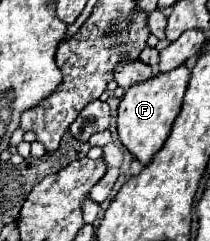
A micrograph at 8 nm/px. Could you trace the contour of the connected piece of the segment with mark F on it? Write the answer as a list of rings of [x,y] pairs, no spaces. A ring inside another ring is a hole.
[[[182,65],[176,67],[174,71],[168,73],[160,73],[144,83],[138,83],[134,87],[130,87],[118,107],[118,137],[122,141],[122,145],[142,163],[148,165],[154,155],[162,149],[166,137],[172,131],[172,123],[180,113],[182,107],[182,99],[188,87],[188,79],[190,79],[190,71]]]

